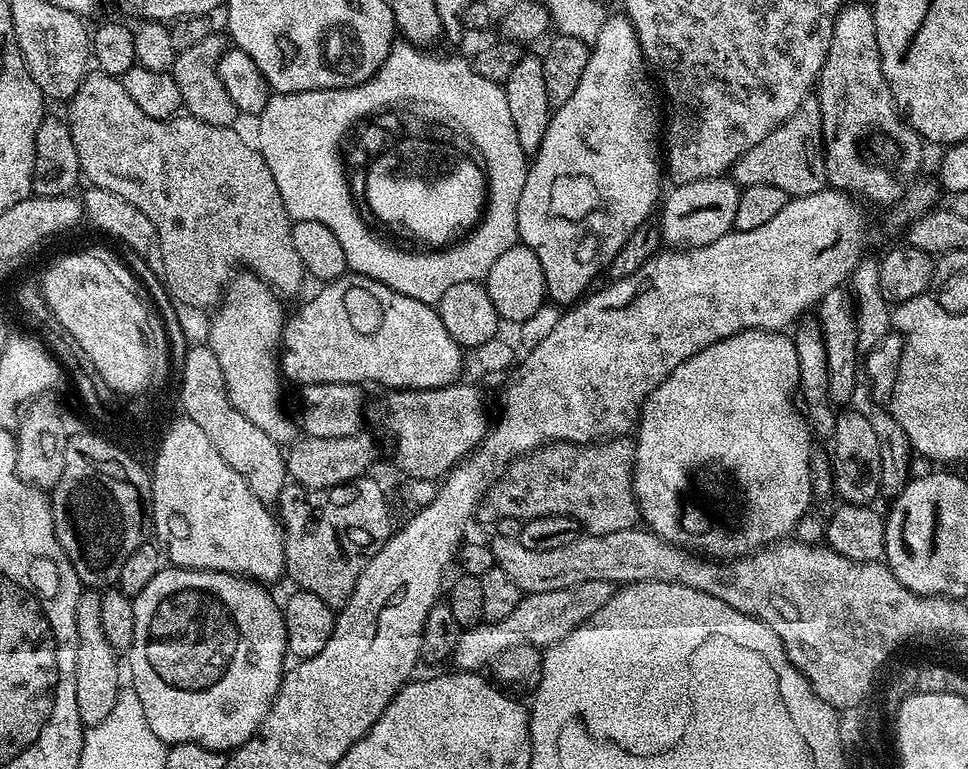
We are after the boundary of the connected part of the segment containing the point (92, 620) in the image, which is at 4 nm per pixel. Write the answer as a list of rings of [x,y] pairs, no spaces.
[[[81,591],[78,606],[74,610],[74,622],[78,630],[78,662],[76,663],[78,714],[82,718],[85,729],[90,729],[109,717],[110,710],[114,710],[114,704],[118,702],[118,694],[122,687],[120,664],[116,661],[117,649],[112,648],[110,642],[106,642],[106,634],[102,631],[102,602],[99,591]]]

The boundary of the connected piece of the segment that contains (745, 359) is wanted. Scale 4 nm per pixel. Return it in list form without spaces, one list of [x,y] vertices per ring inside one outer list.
[[[746,330],[730,338],[722,338],[722,342],[714,342],[714,346],[706,346],[706,350],[694,354],[694,358],[686,358],[686,362],[682,362],[682,366],[678,366],[678,370],[674,370],[670,378],[666,378],[666,382],[659,384],[649,394],[640,409],[638,427],[634,432],[636,461],[632,471],[632,489],[636,495],[636,504],[640,508],[640,520],[663,540],[669,540],[677,546],[683,545],[693,553],[721,562],[750,556],[762,548],[767,548],[769,544],[791,537],[795,533],[792,531],[795,530],[796,523],[807,514],[808,507],[812,504],[812,496],[814,497],[814,437],[808,430],[808,421],[800,415],[794,399],[799,386],[796,341],[783,331]]]

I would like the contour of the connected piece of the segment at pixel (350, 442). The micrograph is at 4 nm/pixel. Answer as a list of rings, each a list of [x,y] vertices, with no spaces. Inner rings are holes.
[[[361,430],[343,438],[304,436],[297,439],[285,453],[287,475],[295,483],[308,489],[333,488],[336,485],[352,483],[356,479],[365,477],[369,473],[367,470],[376,454],[376,444],[366,432],[366,430]]]

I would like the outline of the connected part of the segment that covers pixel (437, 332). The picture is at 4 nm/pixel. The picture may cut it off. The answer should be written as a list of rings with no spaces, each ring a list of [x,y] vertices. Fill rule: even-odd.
[[[348,272],[338,277],[337,280],[329,280],[321,288],[324,289],[317,296],[310,297],[293,316],[291,313],[287,317],[284,325],[282,347],[278,357],[280,371],[285,381],[293,380],[296,386],[325,384],[326,382],[359,384],[361,386],[385,384],[385,389],[399,390],[401,388],[441,388],[442,386],[453,383],[459,377],[456,375],[460,372],[460,355],[462,355],[462,349],[459,344],[454,342],[454,338],[450,338],[450,334],[446,334],[446,326],[442,326],[442,318],[436,312],[433,305],[418,302],[418,298],[406,298],[406,294],[398,294],[394,290],[390,290],[390,286],[386,286],[374,278],[360,276],[356,272]]]

